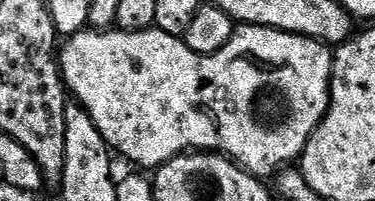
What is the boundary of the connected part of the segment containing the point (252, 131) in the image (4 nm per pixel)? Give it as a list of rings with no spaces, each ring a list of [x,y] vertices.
[[[245,23],[239,24],[237,28],[235,28],[234,34],[232,34],[228,39],[228,43],[225,45],[225,47],[220,51],[209,54],[209,56],[203,60],[206,62],[203,63],[202,69],[198,69],[196,62],[190,61],[194,59],[192,59],[190,49],[186,45],[183,38],[168,35],[156,27],[152,29],[145,29],[144,31],[132,31],[131,33],[129,33],[127,29],[119,29],[117,27],[111,28],[109,31],[83,31],[81,33],[73,34],[73,36],[71,36],[67,41],[70,42],[68,42],[67,45],[65,42],[60,49],[60,68],[62,71],[62,79],[66,82],[67,90],[69,90],[69,92],[72,94],[73,100],[88,111],[88,115],[92,121],[96,123],[98,130],[104,135],[106,144],[110,146],[111,150],[113,150],[115,154],[123,153],[123,155],[126,156],[132,164],[139,165],[139,167],[142,169],[150,169],[149,171],[157,170],[159,165],[163,165],[163,163],[166,161],[171,161],[174,157],[179,157],[182,153],[189,153],[191,151],[221,151],[223,154],[225,154],[225,156],[229,157],[231,161],[241,165],[246,172],[251,173],[251,175],[254,177],[266,179],[266,176],[268,176],[269,173],[271,173],[271,175],[277,174],[283,167],[289,166],[291,163],[297,162],[299,158],[301,158],[303,151],[306,150],[307,143],[310,141],[311,135],[316,131],[318,124],[324,119],[324,115],[330,106],[330,72],[334,66],[334,54],[332,52],[331,46],[321,41],[316,41],[312,37],[301,37],[299,33],[286,33],[283,29],[270,29],[266,25],[247,25]]]

